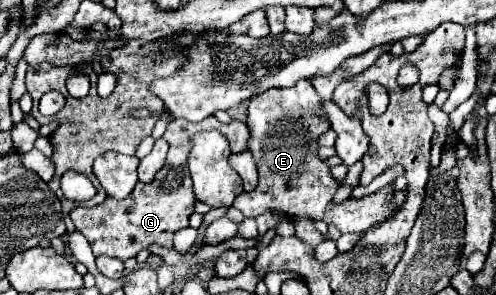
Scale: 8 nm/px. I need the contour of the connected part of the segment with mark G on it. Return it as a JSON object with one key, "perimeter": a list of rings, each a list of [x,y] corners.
{"perimeter":[[[215,116],[205,118],[203,122],[191,124],[185,118],[173,118],[167,126],[165,140],[169,144],[169,158],[165,166],[155,174],[153,182],[143,184],[137,182],[133,188],[131,196],[125,200],[115,200],[107,198],[103,204],[95,208],[75,208],[71,210],[71,220],[75,228],[89,240],[91,250],[95,256],[111,256],[119,260],[127,260],[137,256],[139,250],[149,248],[151,244],[159,244],[165,248],[173,246],[173,234],[179,228],[189,226],[189,216],[195,210],[195,194],[191,188],[191,176],[187,170],[187,150],[189,150],[189,136],[193,132],[199,132],[201,128],[217,128],[223,130],[223,134],[229,140],[232,153],[245,152],[249,144],[249,130],[243,122],[231,122],[231,124],[221,124]]]}

